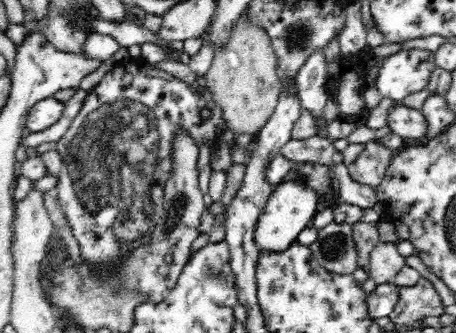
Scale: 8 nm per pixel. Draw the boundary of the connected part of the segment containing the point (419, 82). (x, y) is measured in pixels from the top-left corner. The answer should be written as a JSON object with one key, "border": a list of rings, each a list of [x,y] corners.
{"border":[[[419,49],[400,50],[383,58],[375,81],[379,94],[400,102],[405,96],[425,91],[430,74],[437,66],[435,63],[433,53]]]}

